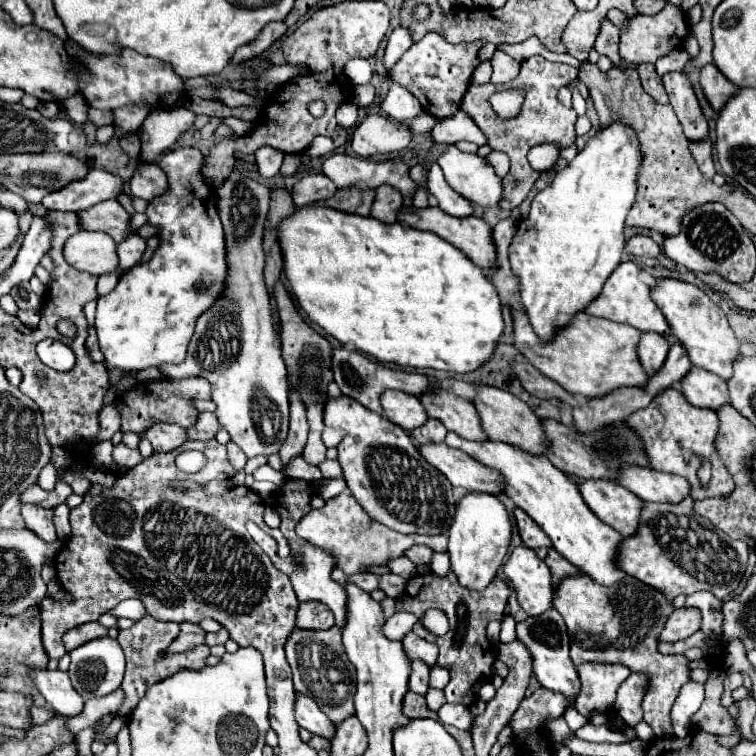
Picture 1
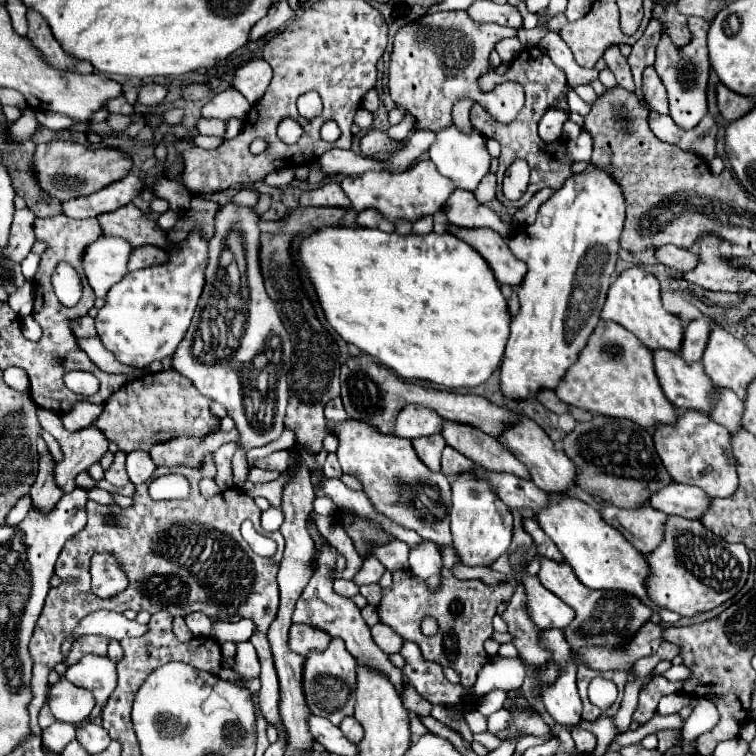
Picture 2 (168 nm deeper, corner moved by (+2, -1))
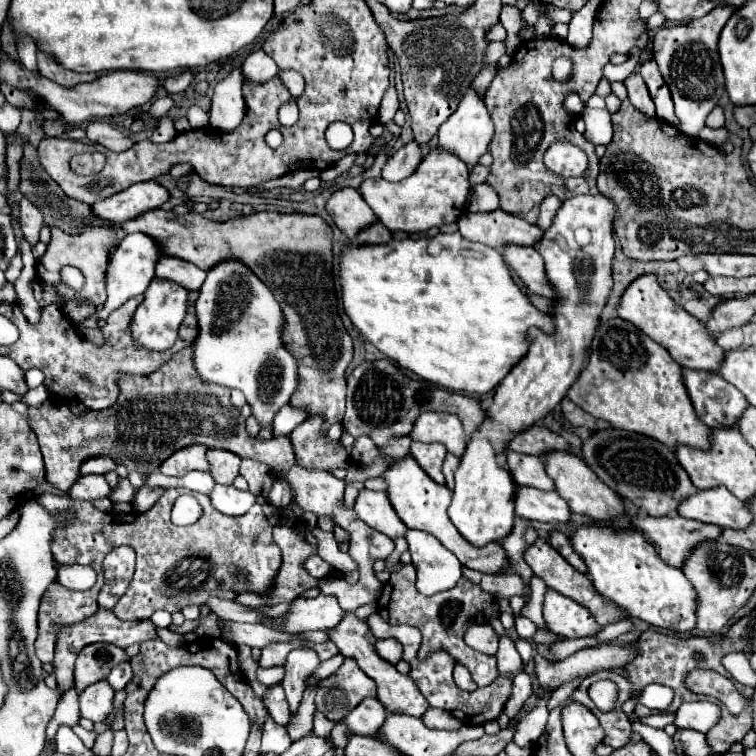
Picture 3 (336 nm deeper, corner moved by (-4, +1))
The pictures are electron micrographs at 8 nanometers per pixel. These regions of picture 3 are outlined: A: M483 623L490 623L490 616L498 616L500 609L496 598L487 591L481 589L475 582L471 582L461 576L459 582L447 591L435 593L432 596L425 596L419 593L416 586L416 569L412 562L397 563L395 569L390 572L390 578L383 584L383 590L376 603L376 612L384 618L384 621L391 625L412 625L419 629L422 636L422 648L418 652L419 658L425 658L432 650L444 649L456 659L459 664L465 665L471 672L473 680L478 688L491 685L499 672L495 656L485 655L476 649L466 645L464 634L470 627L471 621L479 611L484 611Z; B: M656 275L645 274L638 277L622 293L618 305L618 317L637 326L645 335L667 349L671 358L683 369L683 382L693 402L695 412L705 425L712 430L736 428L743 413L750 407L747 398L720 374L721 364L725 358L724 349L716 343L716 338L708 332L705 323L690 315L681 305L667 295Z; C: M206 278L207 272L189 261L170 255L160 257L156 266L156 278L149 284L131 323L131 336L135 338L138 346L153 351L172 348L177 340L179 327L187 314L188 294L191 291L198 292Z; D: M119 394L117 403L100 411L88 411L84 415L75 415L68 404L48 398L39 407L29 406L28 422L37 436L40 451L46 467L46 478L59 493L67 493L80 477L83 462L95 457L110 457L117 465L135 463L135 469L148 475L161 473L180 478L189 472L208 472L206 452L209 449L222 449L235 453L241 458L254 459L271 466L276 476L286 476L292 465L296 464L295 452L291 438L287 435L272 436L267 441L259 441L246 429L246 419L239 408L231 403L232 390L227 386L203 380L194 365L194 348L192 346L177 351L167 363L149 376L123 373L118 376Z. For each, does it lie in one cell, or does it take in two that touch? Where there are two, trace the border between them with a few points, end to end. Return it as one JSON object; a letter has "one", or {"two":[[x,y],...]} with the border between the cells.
{"A":"one","B":{"two":[[684,368],[717,372],[719,374]]},"C":{"two":[[156,278],[173,280],[189,292]]},"D":{"two":[[207,449],[202,444],[195,443],[180,448],[173,452],[159,466],[159,470]]}}

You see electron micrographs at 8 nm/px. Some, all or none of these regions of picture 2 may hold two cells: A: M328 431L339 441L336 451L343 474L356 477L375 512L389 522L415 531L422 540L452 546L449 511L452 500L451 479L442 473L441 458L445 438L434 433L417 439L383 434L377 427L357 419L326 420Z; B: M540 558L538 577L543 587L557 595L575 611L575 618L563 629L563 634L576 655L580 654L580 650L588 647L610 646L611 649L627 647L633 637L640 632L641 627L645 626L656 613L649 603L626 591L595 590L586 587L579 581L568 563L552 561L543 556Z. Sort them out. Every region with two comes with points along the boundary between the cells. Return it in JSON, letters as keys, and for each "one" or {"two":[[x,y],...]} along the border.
{"A":{"two":[[412,440],[411,444],[418,458],[432,470],[441,470]]},"B":"one"}

